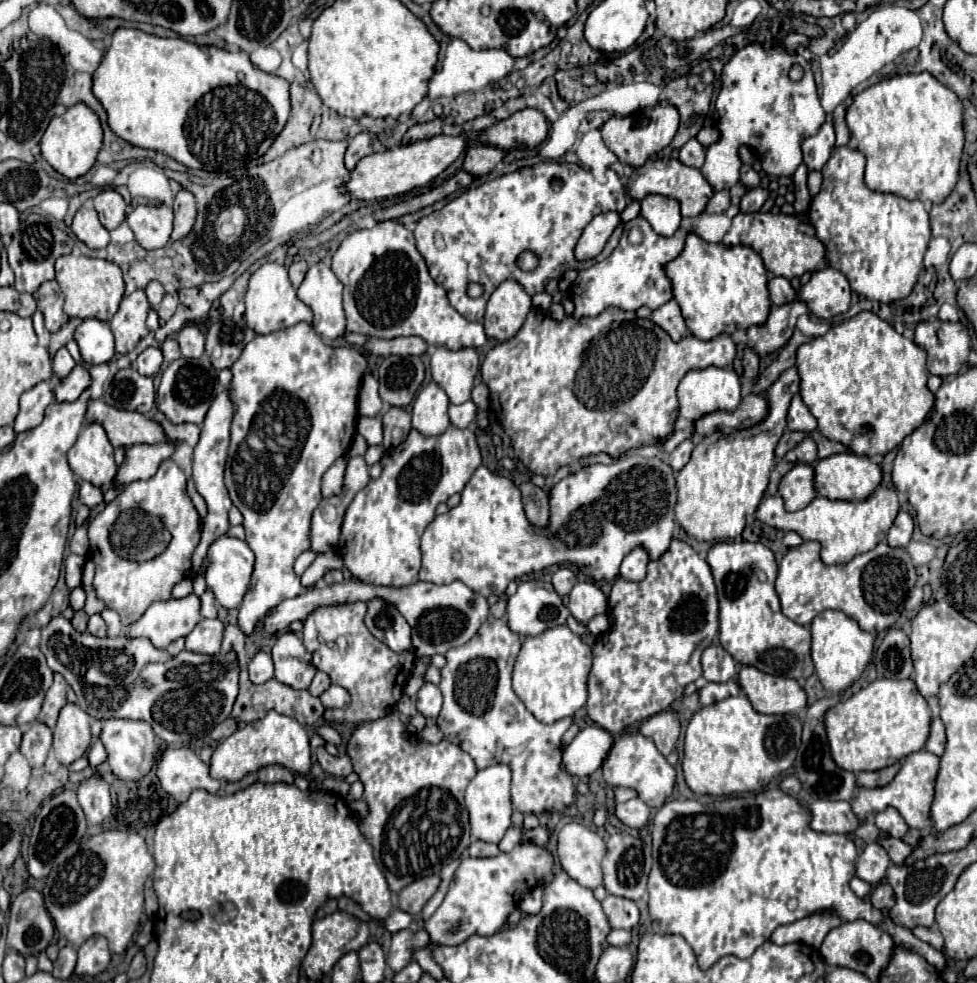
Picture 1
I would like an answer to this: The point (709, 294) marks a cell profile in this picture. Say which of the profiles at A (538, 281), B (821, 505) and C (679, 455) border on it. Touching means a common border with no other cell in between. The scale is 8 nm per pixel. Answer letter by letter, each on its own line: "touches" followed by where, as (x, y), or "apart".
A: apart
B: apart
C: apart

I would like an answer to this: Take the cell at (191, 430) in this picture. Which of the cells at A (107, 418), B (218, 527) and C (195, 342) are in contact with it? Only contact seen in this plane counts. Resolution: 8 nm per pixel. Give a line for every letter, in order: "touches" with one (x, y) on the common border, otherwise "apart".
A: touches (164, 429)
B: touches (199, 436)
C: apart

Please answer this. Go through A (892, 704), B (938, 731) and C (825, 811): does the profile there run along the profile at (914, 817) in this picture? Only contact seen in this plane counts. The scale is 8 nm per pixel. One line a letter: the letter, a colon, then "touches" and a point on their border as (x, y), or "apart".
A: touches (911, 752)
B: touches (931, 752)
C: touches (853, 812)

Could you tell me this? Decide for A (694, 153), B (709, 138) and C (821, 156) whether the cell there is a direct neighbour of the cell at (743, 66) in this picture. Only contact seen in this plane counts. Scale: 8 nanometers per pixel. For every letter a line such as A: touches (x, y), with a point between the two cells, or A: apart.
A: touches (705, 157)
B: touches (718, 137)
C: touches (810, 136)

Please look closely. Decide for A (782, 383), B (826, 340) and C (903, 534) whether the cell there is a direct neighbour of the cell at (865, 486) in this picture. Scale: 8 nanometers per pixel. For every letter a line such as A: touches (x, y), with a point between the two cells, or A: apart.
A: apart
B: touches (859, 454)
C: apart

